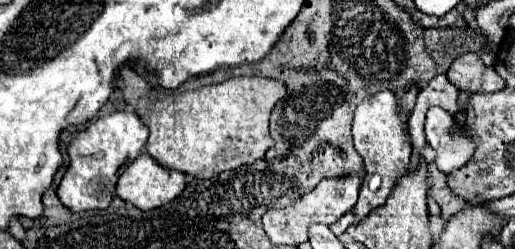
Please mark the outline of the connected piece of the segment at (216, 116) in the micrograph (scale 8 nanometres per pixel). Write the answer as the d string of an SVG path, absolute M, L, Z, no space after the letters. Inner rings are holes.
M123 66L121 76L125 80L125 102L149 128L147 152L165 168L197 178L211 178L265 158L265 152L273 146L269 116L277 100L287 92L287 86L279 80L241 76L191 92L165 92L151 86L151 82L131 66Z

